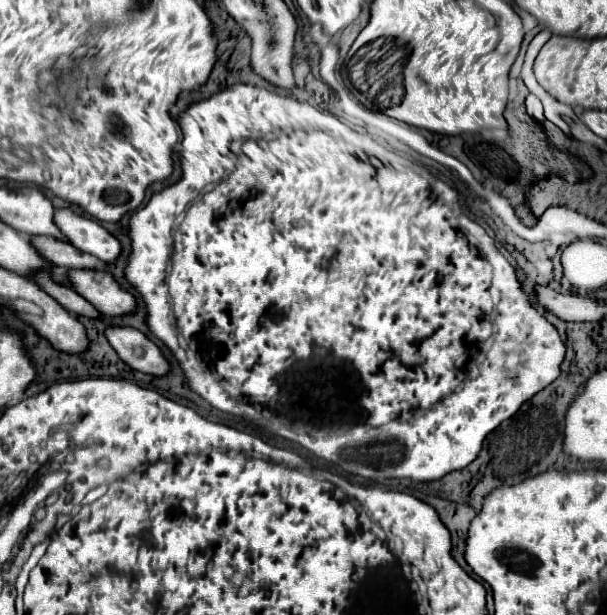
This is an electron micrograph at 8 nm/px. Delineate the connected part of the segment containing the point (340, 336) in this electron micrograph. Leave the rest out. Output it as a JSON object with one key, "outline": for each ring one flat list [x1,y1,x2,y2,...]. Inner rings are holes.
{"outline":[[233,85,229,89,223,89,221,93,211,95,205,101,193,103,181,115,179,123,183,131,183,143,181,143,183,177,175,185,155,193,151,201,131,217,129,237,133,251,129,257,129,265,125,269,125,277,135,285,135,289,139,289,139,293,145,299,149,311,147,325,151,333,157,335,173,351,173,355,177,357,181,369,189,379,191,389,199,393,205,401,209,401,213,407,219,407,225,413,239,415,261,427,267,427,271,433,307,447,317,457,343,467,347,473,355,473,365,479,407,477,413,481,435,481,451,471,467,467,477,457,477,451,481,449,481,443,485,435,489,435,489,431,493,431,505,419,515,415,521,403,525,403,525,399,531,399,531,395,545,389,559,377,561,371,559,365,565,357,565,345,557,329,533,307,531,295,521,287,513,267,497,251,493,239,485,233,485,229,463,213,457,191,431,173,427,179,421,173,427,171,425,167,415,169,413,167,415,163,411,163,403,169,403,157,397,155,397,161,393,161,395,171,383,165,381,173,371,165,369,155,361,155,357,159,357,155,353,155,353,149,349,147,349,145,355,147,355,139,363,141,363,135,355,133,333,115,323,115,315,107,311,111,307,103,299,103,295,97,277,95,267,89,251,85],[327,133,349,133,349,145,343,139,335,139],[233,141,249,141,249,143,237,143,239,147,231,151],[319,165,321,169,325,167,327,177,315,173],[339,171,343,179,335,179],[491,285,495,285,495,289,501,295,497,305,493,303,489,293],[495,307,497,315,491,321,491,311],[481,327,491,327,493,331,493,336,481,346,482,352,487,352,487,359,479,365,479,377,467,379,465,367,469,361,469,345,483,337]]}

